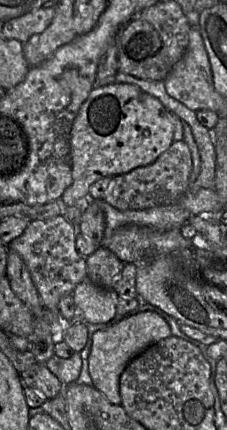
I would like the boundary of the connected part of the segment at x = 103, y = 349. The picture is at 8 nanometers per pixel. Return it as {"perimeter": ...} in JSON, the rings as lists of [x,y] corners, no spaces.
{"perimeter":[[[142,312],[93,335],[88,359],[93,386],[113,405],[121,405],[119,381],[128,363],[152,344],[172,335],[167,321],[155,312]]]}

